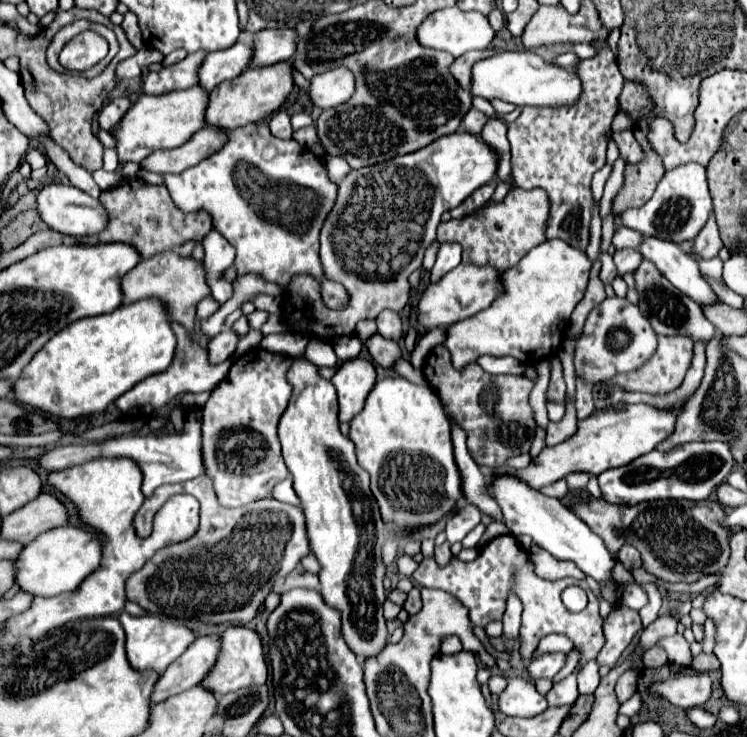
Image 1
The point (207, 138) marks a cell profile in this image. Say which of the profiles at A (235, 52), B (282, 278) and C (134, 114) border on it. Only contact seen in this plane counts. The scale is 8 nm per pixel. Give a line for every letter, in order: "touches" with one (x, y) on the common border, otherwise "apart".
A: apart
B: touches (201, 161)
C: touches (173, 147)

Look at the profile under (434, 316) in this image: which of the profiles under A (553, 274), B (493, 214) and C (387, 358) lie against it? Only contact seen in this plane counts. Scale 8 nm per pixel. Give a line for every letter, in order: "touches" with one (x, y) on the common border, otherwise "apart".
A: touches (482, 308)
B: touches (482, 265)
C: apart

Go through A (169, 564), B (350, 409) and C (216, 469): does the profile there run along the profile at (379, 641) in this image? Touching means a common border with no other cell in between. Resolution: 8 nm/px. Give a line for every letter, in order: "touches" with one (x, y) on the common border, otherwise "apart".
A: touches (305, 528)
B: touches (337, 399)
C: touches (281, 417)

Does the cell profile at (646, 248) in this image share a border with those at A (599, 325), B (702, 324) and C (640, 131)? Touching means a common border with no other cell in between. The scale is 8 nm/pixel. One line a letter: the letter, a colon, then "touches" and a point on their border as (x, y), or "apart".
A: apart
B: touches (672, 284)
C: apart

